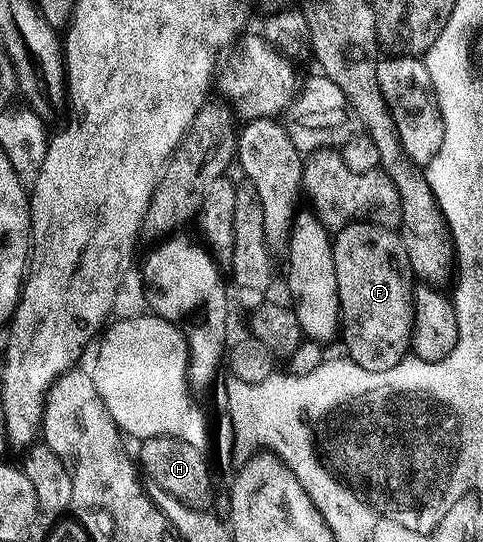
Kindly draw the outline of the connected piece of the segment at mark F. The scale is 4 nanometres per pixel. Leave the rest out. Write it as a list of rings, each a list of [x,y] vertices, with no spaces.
[[[350,223],[348,227],[338,228],[331,245],[331,252],[333,265],[337,269],[341,343],[347,346],[346,358],[361,365],[361,369],[369,369],[373,373],[393,369],[393,365],[408,358],[411,326],[415,316],[413,276],[409,257],[405,257],[405,245],[390,227],[378,227],[372,223]]]

